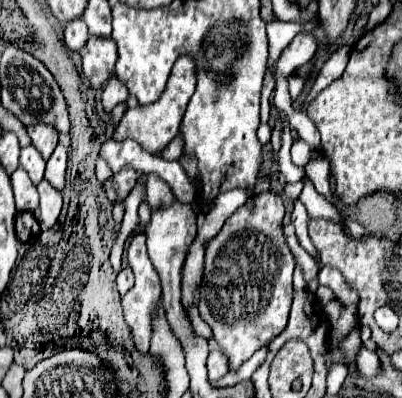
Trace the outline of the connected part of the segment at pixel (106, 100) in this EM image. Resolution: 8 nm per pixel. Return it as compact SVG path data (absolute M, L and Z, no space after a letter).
M109 79L109 85L105 87L102 93L102 106L105 112L111 113L116 105L123 103L127 99L127 89L115 79Z

